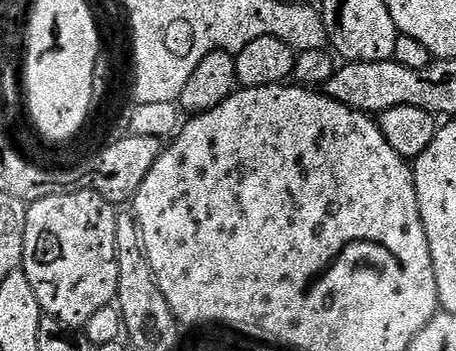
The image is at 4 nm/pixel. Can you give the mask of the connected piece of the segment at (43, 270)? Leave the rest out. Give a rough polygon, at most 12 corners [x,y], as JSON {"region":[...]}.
{"region":[[91,190],[27,205],[41,313],[73,330],[113,303],[118,215]]}

